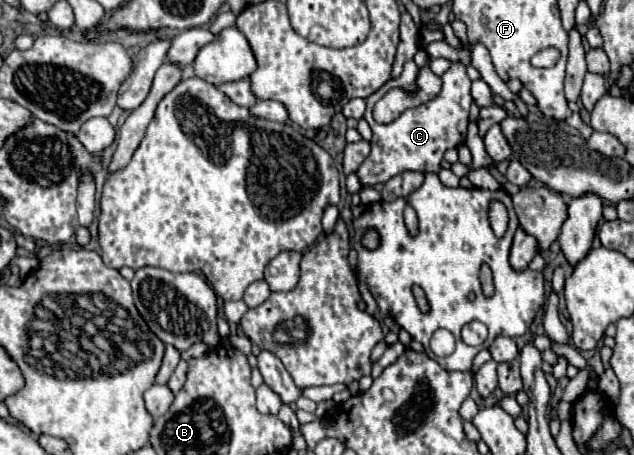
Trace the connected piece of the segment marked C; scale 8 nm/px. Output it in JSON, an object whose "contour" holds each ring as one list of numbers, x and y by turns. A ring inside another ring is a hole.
{"contour":[[453,62,451,68,443,74,443,88,441,88,439,96,435,96,427,104,405,110,397,120,393,120,389,124,375,122,373,120,375,102,381,100,391,88,397,88,397,86,401,86,401,76,391,78,387,84,383,84,383,88,379,88,377,92,373,92,367,98,365,120,369,122,369,126,373,130,371,154,367,156,367,160,357,170,357,176,359,176,359,180,364,186,359,192,361,203,364,206,369,206,381,200,381,194,371,186,385,184,389,178,393,178,393,176,397,176,405,170,423,172,423,174,425,172,439,172,445,152,449,148,457,148,459,144,463,144,463,138,467,134,469,106,471,106,473,98,471,98,471,80,465,74,465,64,463,62]]}

